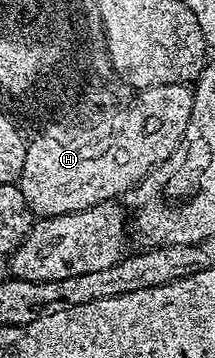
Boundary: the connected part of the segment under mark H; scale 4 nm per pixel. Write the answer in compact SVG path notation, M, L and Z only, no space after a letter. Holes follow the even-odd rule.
M158 84L154 88L146 88L132 96L122 109L115 110L114 116L91 122L86 127L68 127L54 126L52 130L40 130L36 135L31 135L28 147L26 148L26 164L22 164L22 176L19 180L19 188L22 196L26 196L26 204L30 204L33 215L40 218L53 218L54 216L62 216L63 214L73 214L79 210L88 210L91 206L97 206L103 202L111 202L119 199L119 194L127 195L135 190L136 186L152 171L155 166L162 164L174 152L174 148L178 148L178 144L182 140L182 136L186 132L186 124L190 124L190 112L194 108L194 96L192 95L193 87L188 84ZM124 138L124 154L116 154L116 142L122 141Z

